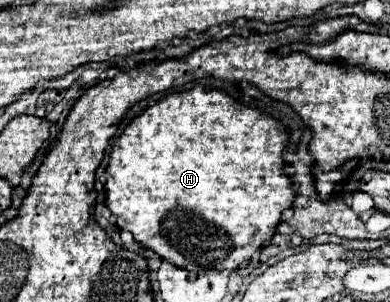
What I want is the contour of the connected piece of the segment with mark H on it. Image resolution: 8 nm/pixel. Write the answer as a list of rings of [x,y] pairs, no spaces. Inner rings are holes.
[[[195,86],[185,92],[169,94],[169,96],[161,98],[155,106],[147,108],[141,116],[137,116],[113,144],[113,150],[109,156],[109,166],[107,166],[109,178],[105,182],[107,208],[113,212],[119,230],[129,230],[139,244],[143,244],[145,248],[151,248],[163,260],[167,260],[175,266],[181,266],[181,268],[193,270],[193,272],[237,270],[239,266],[247,264],[251,260],[251,256],[273,238],[277,224],[281,224],[281,220],[283,220],[283,212],[293,206],[295,190],[293,190],[291,178],[285,174],[287,164],[283,160],[283,150],[287,148],[287,144],[289,144],[289,134],[279,120],[275,120],[269,114],[261,114],[255,108],[249,108],[245,104],[239,104],[223,90],[209,90],[203,86]]]

